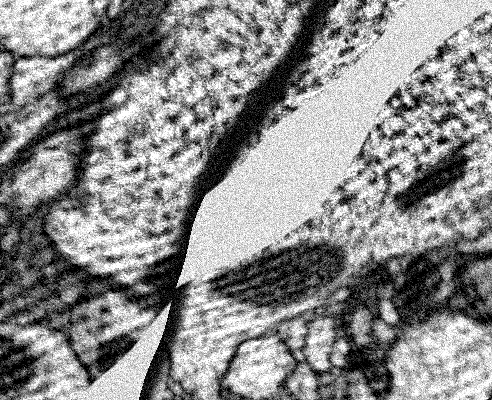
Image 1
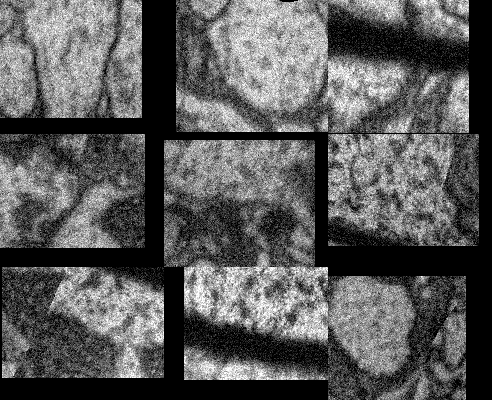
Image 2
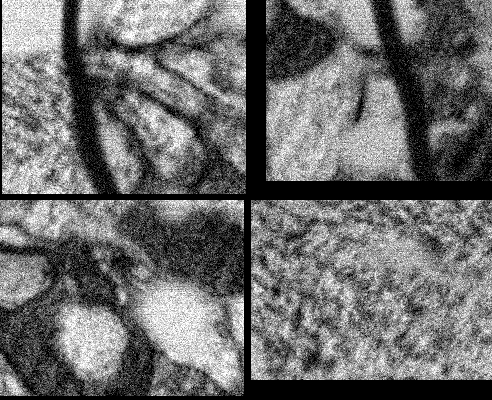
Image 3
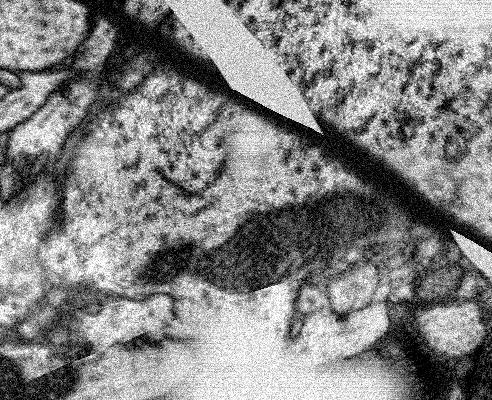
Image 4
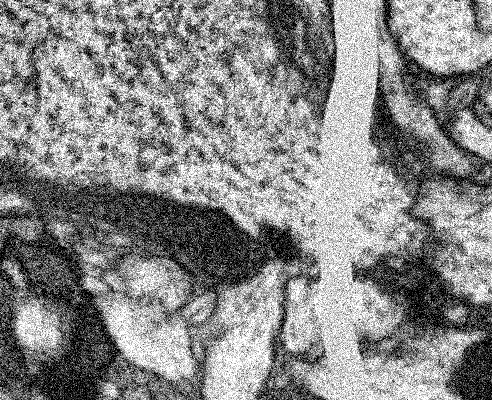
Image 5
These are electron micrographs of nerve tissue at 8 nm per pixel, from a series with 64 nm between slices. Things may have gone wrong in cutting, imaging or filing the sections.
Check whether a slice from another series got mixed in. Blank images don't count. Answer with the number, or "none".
none

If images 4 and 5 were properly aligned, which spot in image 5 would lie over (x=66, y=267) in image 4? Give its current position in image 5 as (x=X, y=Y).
(x=407, y=244)

